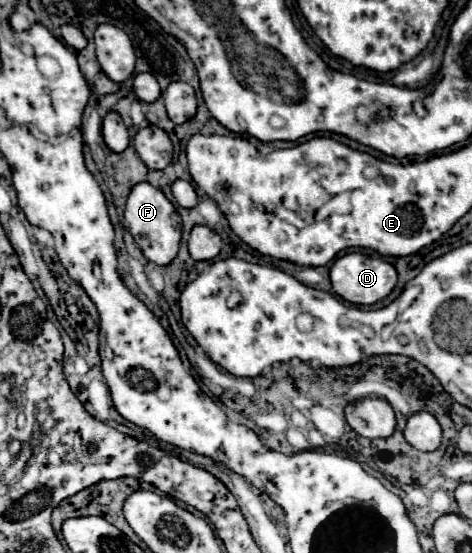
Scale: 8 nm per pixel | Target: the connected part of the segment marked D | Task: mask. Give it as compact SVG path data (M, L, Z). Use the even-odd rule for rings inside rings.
M351 252L337 258L331 266L329 276L331 276L333 292L351 304L373 304L381 298L387 298L397 284L397 272L389 262L381 258L371 258L361 252Z

